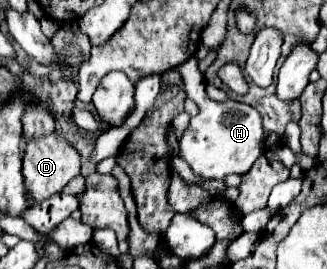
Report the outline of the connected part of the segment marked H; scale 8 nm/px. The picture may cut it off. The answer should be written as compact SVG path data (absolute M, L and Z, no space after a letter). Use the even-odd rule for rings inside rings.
M190 57L178 67L182 77L184 93L200 105L200 113L190 119L188 129L180 139L180 157L192 167L192 171L204 179L224 180L231 174L245 174L254 165L254 161L264 153L264 127L262 117L254 107L226 101L210 101L204 91L204 75L198 69L198 57Z

